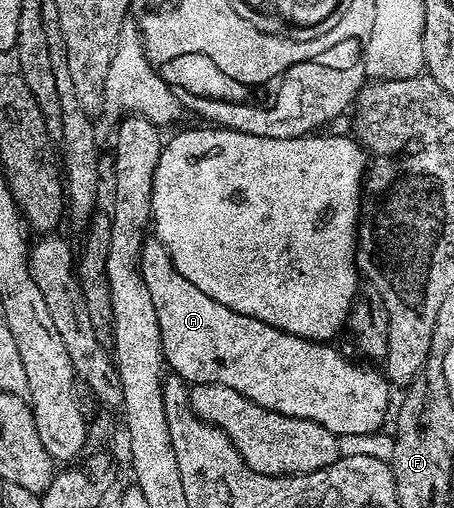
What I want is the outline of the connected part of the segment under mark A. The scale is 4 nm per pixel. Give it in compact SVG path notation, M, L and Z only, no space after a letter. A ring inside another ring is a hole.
M146 241L141 250L141 271L147 288L151 291L151 301L159 316L159 332L163 336L163 352L166 367L186 384L214 382L227 384L235 392L243 392L247 400L255 400L263 408L283 412L283 416L295 416L303 420L315 420L323 424L335 435L375 434L382 429L385 413L389 410L389 390L391 383L380 369L364 370L353 362L348 362L333 344L312 342L294 334L271 328L263 320L243 316L219 300L211 300L204 292L199 292L191 280L187 280L173 266L167 248L159 241Z

